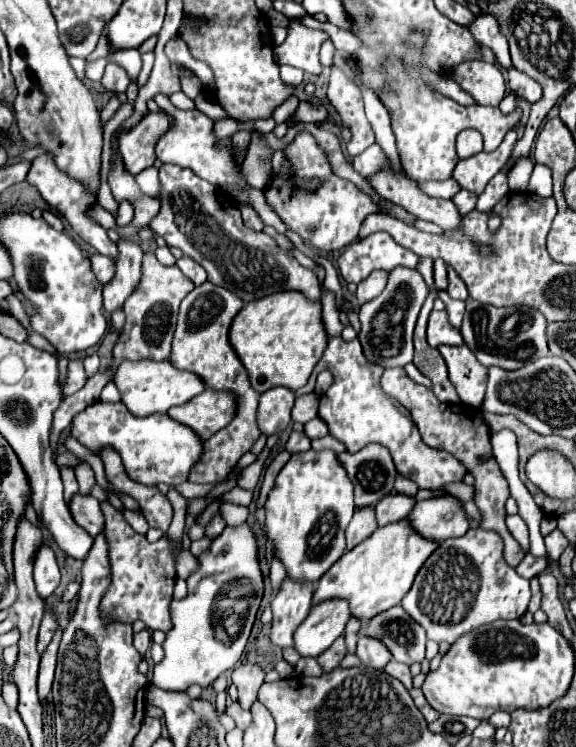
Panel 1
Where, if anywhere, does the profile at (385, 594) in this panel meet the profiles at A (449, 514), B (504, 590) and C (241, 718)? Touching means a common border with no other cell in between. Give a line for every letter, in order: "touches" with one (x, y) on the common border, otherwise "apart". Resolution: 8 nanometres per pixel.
A: touches (419, 532)
B: touches (418, 573)
C: apart

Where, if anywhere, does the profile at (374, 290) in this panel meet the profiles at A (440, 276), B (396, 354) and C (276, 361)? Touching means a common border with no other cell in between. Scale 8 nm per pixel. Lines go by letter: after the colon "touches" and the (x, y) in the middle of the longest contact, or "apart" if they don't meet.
A: apart
B: touches (380, 293)
C: apart

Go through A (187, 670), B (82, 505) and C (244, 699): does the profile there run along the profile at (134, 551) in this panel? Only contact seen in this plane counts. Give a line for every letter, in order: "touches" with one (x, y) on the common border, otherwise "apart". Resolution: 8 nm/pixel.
A: touches (170, 617)
B: touches (104, 517)
C: apart

